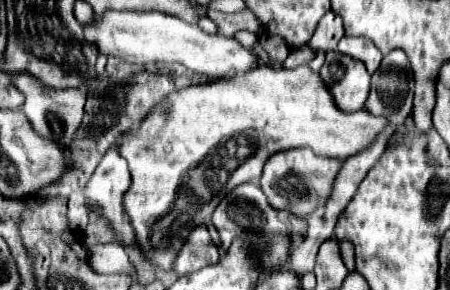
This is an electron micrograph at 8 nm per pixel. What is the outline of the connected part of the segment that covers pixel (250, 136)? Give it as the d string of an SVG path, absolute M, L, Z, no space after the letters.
M262 66L254 72L242 74L242 78L238 76L230 80L214 80L172 92L140 122L138 130L126 132L124 140L120 142L120 156L126 158L132 177L123 204L126 214L130 216L130 224L136 230L136 240L146 258L172 270L178 250L186 240L186 234L150 236L150 232L152 226L158 224L162 216L174 212L178 204L182 204L180 224L200 226L210 220L214 208L218 206L218 200L222 200L226 192L234 190L234 186L244 182L258 182L262 166L272 154L280 150L310 146L318 156L346 160L356 152L368 148L384 126L386 118L372 116L366 110L352 114L338 110L332 100L332 94L328 92L320 76L308 66L298 66L294 70L276 70L270 66Z

